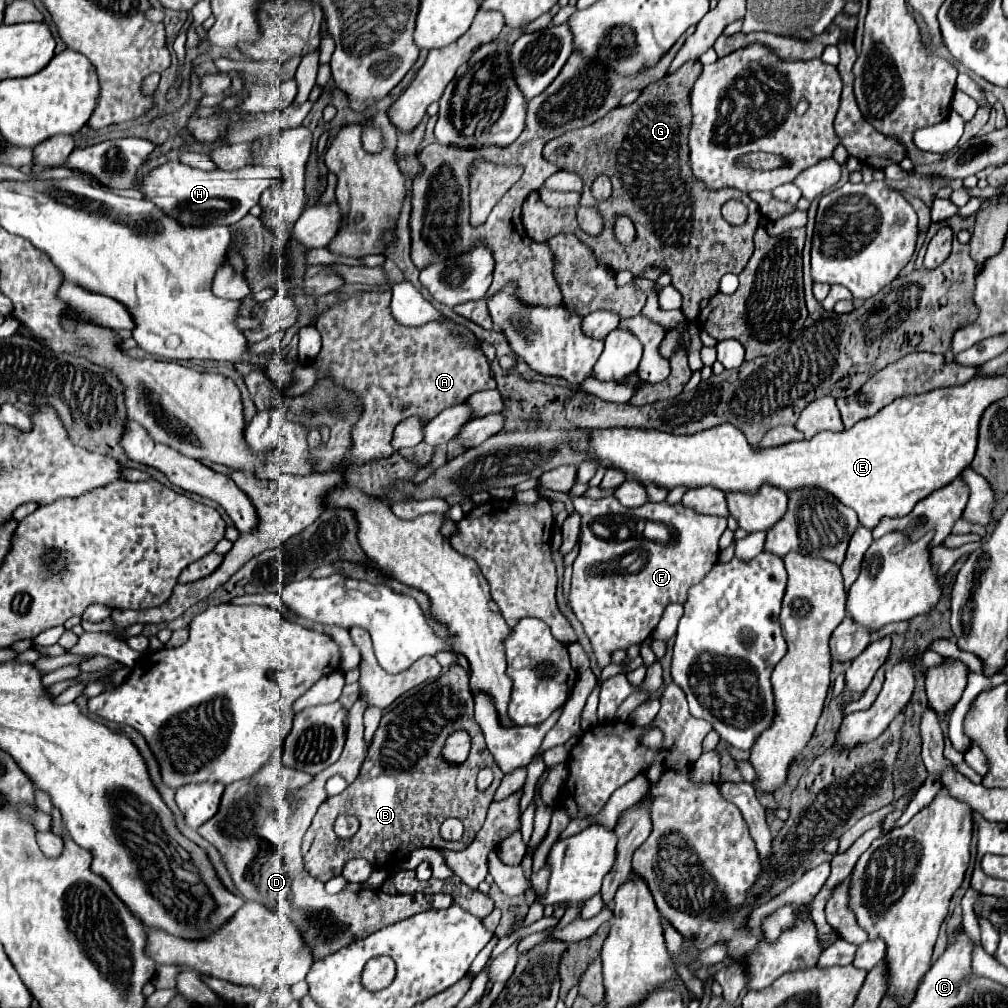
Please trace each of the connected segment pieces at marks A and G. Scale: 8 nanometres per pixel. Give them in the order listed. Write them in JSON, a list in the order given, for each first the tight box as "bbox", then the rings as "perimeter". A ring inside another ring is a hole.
[{"bbox":[315,291,495,463],"perimeter":[[[391,291],[361,293],[327,309],[315,325],[323,337],[321,353],[315,359],[319,379],[331,373],[335,383],[355,391],[365,405],[363,417],[351,435],[351,459],[355,463],[391,457],[395,449],[389,443],[399,421],[413,415],[429,421],[445,407],[463,403],[477,391],[495,389],[489,363],[475,347],[477,339],[471,331],[453,321],[403,327],[391,317],[389,303]],[[451,329],[459,329],[463,335],[455,337]]]},{"bbox":[543,61,761,321],"perimeter":[[[689,61],[683,67],[679,67],[673,75],[665,75],[663,79],[651,83],[643,93],[627,107],[617,107],[609,111],[603,119],[595,121],[593,125],[567,131],[565,135],[549,141],[543,149],[543,157],[555,165],[559,165],[565,171],[575,171],[583,177],[583,197],[581,205],[597,205],[599,211],[605,217],[605,231],[601,235],[591,237],[591,251],[595,253],[597,261],[619,271],[631,271],[635,277],[639,277],[649,267],[661,267],[673,277],[673,287],[683,295],[683,301],[687,303],[687,321],[695,321],[701,309],[701,301],[711,299],[719,291],[719,281],[727,273],[739,275],[747,261],[753,255],[753,235],[759,225],[761,213],[755,201],[749,199],[749,195],[737,191],[737,189],[721,189],[721,191],[709,191],[703,183],[699,183],[697,177],[691,175],[689,167],[689,127],[691,127],[691,107],[689,107],[689,91],[697,77],[701,75],[703,65],[701,61]],[[565,147],[563,153],[559,149]],[[599,173],[609,173],[613,183],[613,195],[607,201],[597,201],[591,195],[593,179]],[[729,199],[739,199],[749,207],[749,219],[741,225],[729,225],[721,217],[721,205]],[[617,217],[629,217],[635,225],[635,239],[631,245],[623,247],[615,235],[613,235],[613,223]]]}]

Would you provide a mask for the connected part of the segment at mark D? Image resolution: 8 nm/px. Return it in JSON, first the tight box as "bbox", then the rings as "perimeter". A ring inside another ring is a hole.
{"bbox":[197,695,451,961],"perimeter":[[[361,695],[355,705],[349,709],[349,725],[347,725],[347,743],[341,757],[327,767],[323,773],[317,773],[313,781],[297,791],[289,791],[275,801],[265,797],[263,787],[253,785],[249,779],[231,783],[225,787],[219,811],[203,823],[197,831],[221,853],[235,887],[245,899],[261,901],[265,907],[275,909],[279,913],[289,915],[289,919],[303,931],[303,939],[309,947],[313,947],[315,961],[323,959],[349,943],[363,939],[387,925],[403,921],[415,913],[427,909],[445,909],[451,905],[451,897],[445,893],[427,895],[385,895],[379,889],[359,889],[359,891],[343,891],[339,895],[329,895],[325,885],[311,875],[305,873],[301,861],[301,839],[309,829],[319,805],[327,799],[325,781],[333,775],[341,775],[347,783],[355,781],[359,775],[359,767],[365,759],[365,743],[363,743],[363,713],[367,709],[365,697]]]}

